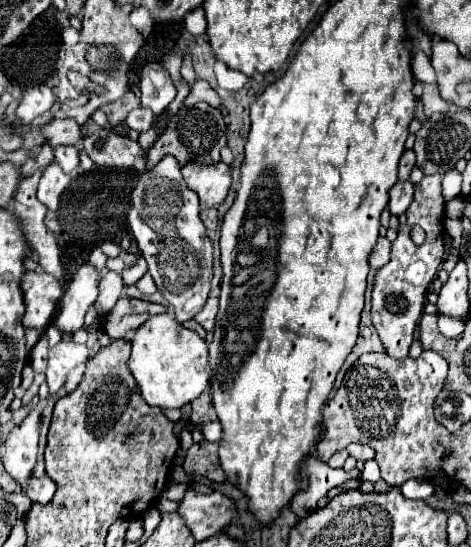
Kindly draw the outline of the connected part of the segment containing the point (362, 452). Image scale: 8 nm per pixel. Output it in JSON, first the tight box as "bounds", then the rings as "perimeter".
{"bounds":[347,444,375,460],"perimeter":[[[349,444],[347,446],[347,452],[349,452],[349,456],[353,456],[355,460],[373,460],[375,458],[375,454],[373,454],[373,448],[371,446],[365,446],[365,444]]]}

